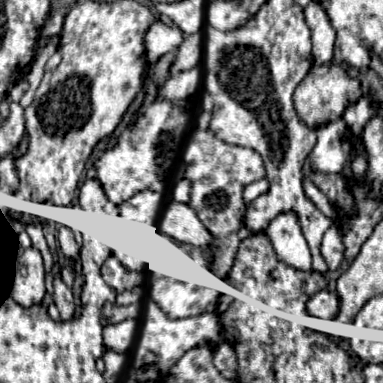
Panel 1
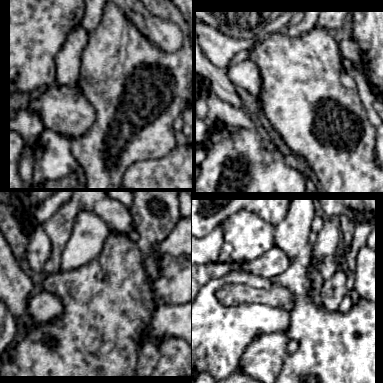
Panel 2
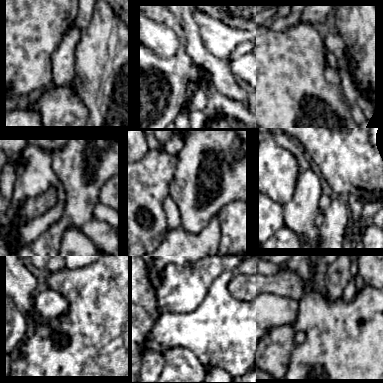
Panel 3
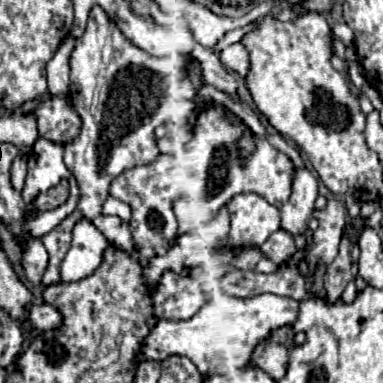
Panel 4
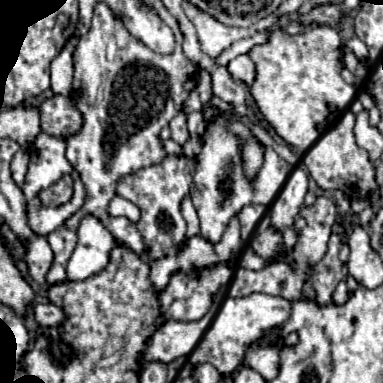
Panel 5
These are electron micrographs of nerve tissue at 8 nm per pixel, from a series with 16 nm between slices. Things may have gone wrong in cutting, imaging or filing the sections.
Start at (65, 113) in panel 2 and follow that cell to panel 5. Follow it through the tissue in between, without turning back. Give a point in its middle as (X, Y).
(60, 117)

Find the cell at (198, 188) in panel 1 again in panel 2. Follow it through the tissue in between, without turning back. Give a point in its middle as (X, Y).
(167, 182)

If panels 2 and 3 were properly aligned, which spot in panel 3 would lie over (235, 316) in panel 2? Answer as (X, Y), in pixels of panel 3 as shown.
(249, 309)

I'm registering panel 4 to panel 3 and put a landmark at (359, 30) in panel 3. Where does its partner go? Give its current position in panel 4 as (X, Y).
(367, 19)

